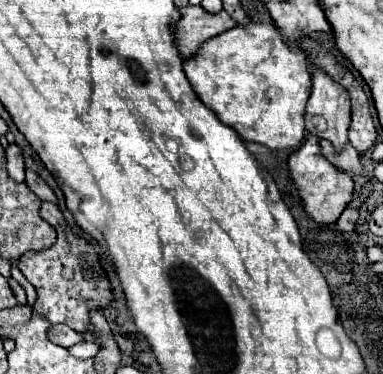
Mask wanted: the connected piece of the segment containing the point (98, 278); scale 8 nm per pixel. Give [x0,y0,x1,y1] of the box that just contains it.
[18,202,114,334]

